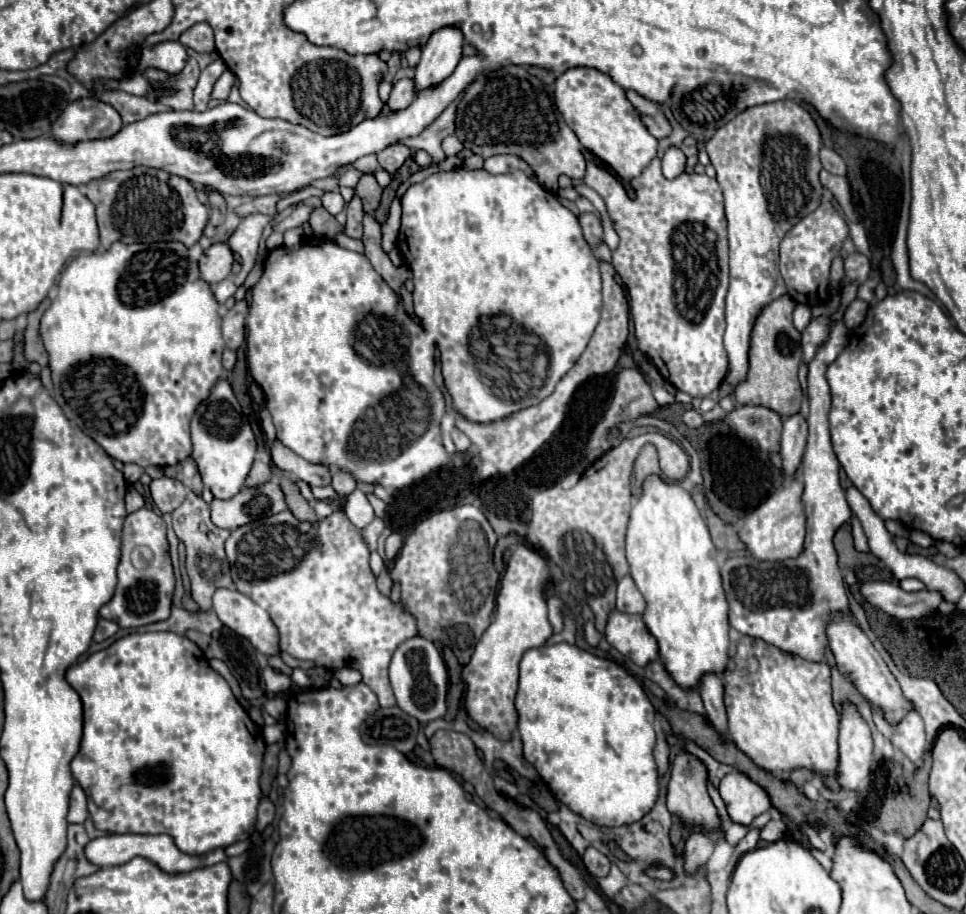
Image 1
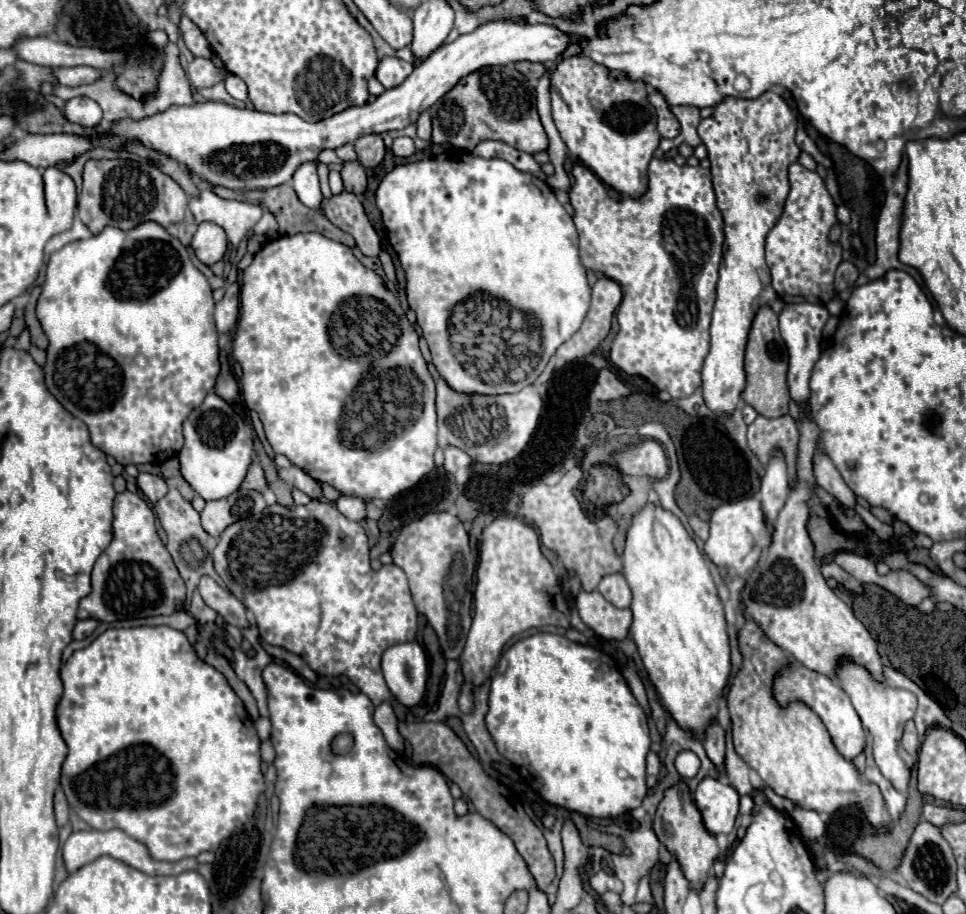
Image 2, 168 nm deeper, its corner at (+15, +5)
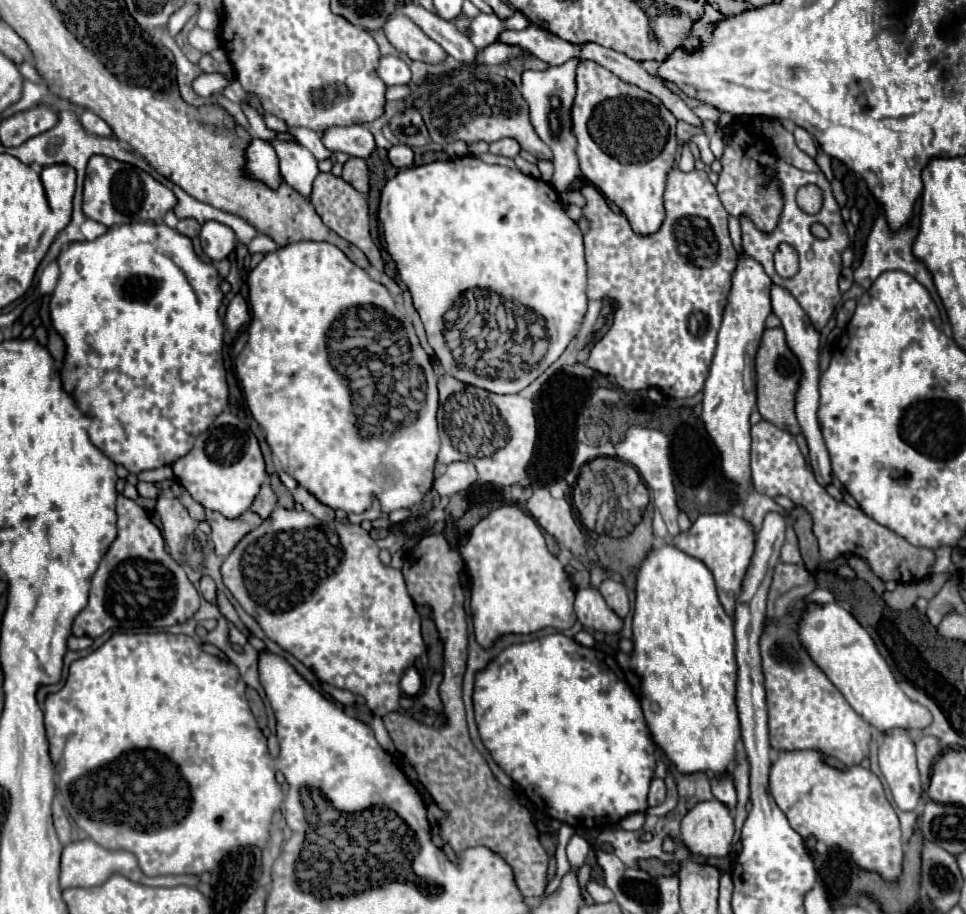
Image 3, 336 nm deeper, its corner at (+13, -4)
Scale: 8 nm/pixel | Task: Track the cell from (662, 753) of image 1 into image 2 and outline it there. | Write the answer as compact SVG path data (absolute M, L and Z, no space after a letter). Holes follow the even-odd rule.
M650 751L646 757L646 771L648 771L648 787L654 787L660 773L660 759L654 751Z

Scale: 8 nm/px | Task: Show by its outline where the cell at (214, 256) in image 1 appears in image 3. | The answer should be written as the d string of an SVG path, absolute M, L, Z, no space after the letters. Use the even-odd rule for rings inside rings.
M208 220L206 224L202 224L200 240L202 240L204 252L212 260L224 260L236 246L234 230L226 224L220 224L220 222L214 222L214 220Z

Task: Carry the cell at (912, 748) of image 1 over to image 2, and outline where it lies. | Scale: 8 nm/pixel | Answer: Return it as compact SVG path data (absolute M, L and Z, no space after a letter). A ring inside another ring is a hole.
M908 721L904 725L904 735L902 735L902 747L916 759L918 757L918 749L920 749L920 739L916 735L916 729L914 729L914 721Z

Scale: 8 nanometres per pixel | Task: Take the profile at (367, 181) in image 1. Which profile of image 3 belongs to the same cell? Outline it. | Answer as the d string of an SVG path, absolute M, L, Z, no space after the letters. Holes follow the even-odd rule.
M348 158L342 170L342 178L350 182L358 192L368 194L368 168L364 158Z

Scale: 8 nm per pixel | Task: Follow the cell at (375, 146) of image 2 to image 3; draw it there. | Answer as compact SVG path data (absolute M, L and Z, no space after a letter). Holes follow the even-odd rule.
M364 124L346 126L346 128L332 126L332 128L322 130L320 138L322 138L322 144L330 152L344 152L344 154L356 156L356 158L368 158L376 148L374 138Z

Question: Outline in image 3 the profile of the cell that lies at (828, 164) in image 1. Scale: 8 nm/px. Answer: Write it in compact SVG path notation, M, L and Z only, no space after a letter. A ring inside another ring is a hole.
M800 126L794 128L794 140L796 140L796 144L798 144L800 150L804 150L804 152L810 154L810 156L816 156L816 144L814 144L814 138L812 138L804 128L800 128Z

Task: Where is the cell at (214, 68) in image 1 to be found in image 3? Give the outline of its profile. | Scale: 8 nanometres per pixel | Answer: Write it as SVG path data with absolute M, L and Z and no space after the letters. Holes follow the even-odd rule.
M202 74L194 80L194 90L200 96L212 96L214 92L224 90L228 84L228 80L222 74Z

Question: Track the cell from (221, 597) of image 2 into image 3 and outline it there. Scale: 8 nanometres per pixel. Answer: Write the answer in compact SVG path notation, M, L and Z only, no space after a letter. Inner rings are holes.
M202 576L202 578L200 578L200 582L198 582L198 592L200 592L206 600L216 602L216 584L214 584L214 580L212 580L210 576Z

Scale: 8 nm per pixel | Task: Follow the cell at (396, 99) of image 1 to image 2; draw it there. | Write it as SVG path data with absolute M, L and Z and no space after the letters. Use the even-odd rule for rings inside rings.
M386 57L378 63L378 69L376 69L376 79L386 87L386 89L394 89L398 87L410 73L412 73L414 65L412 63L406 63L406 61L400 61L396 57Z

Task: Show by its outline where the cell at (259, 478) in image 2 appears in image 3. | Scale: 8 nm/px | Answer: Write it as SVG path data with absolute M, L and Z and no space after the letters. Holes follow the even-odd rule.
M264 484L260 494L258 494L258 498L254 500L252 512L256 512L260 518L268 518L274 508L276 508L276 494L272 492L270 484Z

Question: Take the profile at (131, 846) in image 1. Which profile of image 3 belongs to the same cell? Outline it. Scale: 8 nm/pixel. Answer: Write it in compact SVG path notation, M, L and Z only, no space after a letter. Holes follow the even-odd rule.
M86 838L80 842L72 842L62 850L62 874L60 874L60 886L62 888L72 888L72 886L100 886L104 884L112 874L122 874L124 878L144 884L144 886L196 886L198 878L196 876L160 876L160 878L150 878L144 876L142 870L138 868L138 862L134 854L130 852L110 852L102 846L98 846L94 840Z

